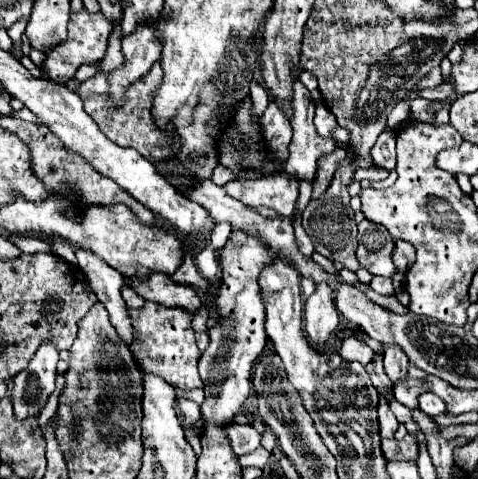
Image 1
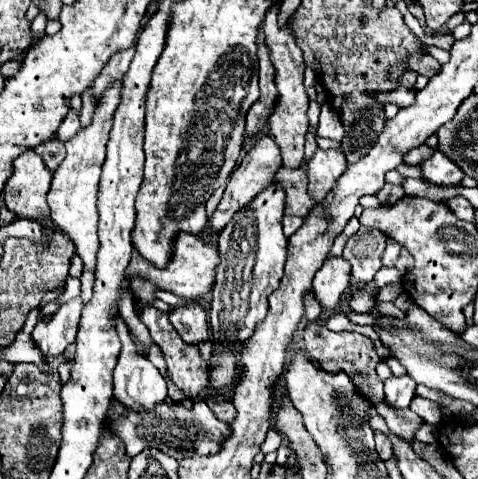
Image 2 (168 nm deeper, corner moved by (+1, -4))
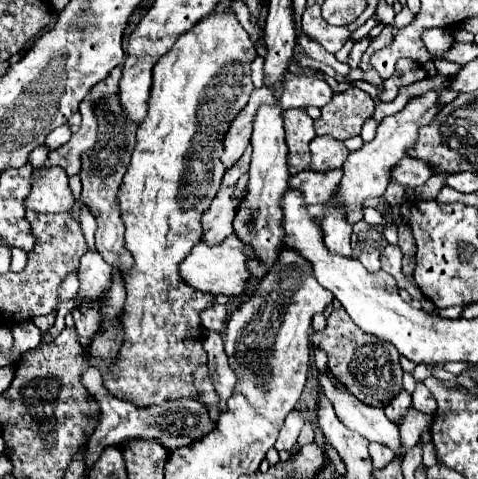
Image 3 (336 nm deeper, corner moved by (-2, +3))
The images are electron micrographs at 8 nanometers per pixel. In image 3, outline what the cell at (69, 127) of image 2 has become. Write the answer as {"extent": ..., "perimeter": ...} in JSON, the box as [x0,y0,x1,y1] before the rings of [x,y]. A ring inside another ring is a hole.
{"extent":[45,123,71,151],"perimeter":[[[65,123],[65,125],[61,125],[61,127],[57,127],[57,129],[53,129],[53,131],[49,133],[45,145],[49,145],[49,149],[53,151],[53,149],[57,149],[59,145],[65,145],[69,139],[71,139],[71,127],[69,127],[69,123]]]}

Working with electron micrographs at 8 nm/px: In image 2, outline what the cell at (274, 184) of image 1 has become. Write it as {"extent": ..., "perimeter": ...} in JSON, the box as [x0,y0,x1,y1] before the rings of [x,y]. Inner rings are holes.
{"extent":[276,168,316,216],"perimeter":[[[280,168],[276,172],[276,182],[286,190],[286,208],[290,216],[308,216],[316,206],[314,198],[308,194],[308,176],[302,168]]]}

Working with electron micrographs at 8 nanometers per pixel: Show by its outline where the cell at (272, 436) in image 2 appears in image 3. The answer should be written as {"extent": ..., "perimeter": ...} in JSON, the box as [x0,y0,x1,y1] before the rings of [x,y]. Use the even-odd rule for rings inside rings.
{"extent":[275,411,305,451],"perimeter":[[[291,411],[287,415],[287,419],[285,419],[285,425],[281,427],[281,433],[279,433],[279,439],[275,443],[275,449],[277,451],[289,451],[295,445],[303,423],[305,423],[303,415],[299,411]]]}

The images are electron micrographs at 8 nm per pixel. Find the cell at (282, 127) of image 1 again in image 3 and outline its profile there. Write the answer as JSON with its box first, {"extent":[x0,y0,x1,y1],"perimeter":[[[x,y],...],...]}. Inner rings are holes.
{"extent":[201,173,249,245],"perimeter":[[[245,173],[233,187],[221,187],[211,201],[211,207],[205,211],[205,217],[201,217],[203,223],[203,241],[207,245],[221,243],[227,235],[233,233],[233,217],[237,211],[237,197],[233,197],[235,189],[245,189],[249,185],[249,173]]]}

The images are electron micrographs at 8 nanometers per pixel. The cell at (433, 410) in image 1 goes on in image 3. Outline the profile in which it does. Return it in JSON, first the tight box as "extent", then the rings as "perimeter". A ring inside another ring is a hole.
{"extent":[413,383,437,415],"perimeter":[[[417,383],[415,391],[413,391],[413,407],[423,413],[429,413],[429,415],[433,415],[437,411],[437,401],[423,383]]]}

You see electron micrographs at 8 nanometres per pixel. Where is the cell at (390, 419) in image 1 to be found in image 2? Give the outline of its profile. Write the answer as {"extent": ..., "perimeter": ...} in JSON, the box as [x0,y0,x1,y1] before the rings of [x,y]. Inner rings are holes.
{"extent":[376,432,392,462],"perimeter":[[[376,432],[376,452],[378,452],[378,458],[380,458],[382,462],[390,460],[390,456],[392,456],[390,442],[388,442],[388,438],[384,436],[384,432]]]}

